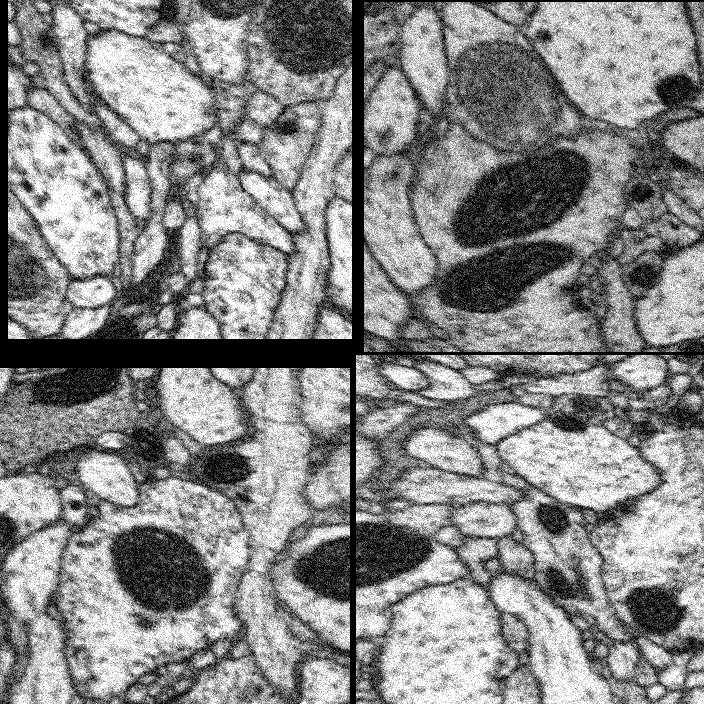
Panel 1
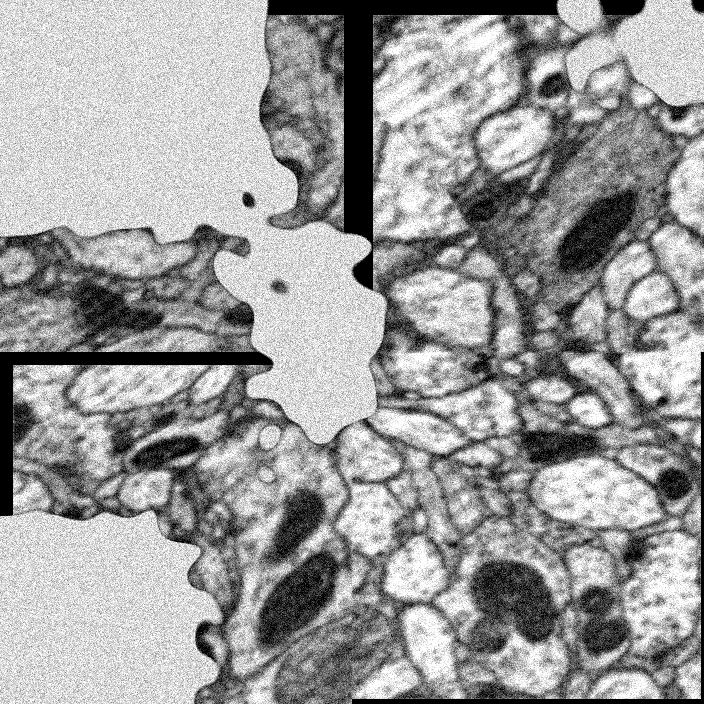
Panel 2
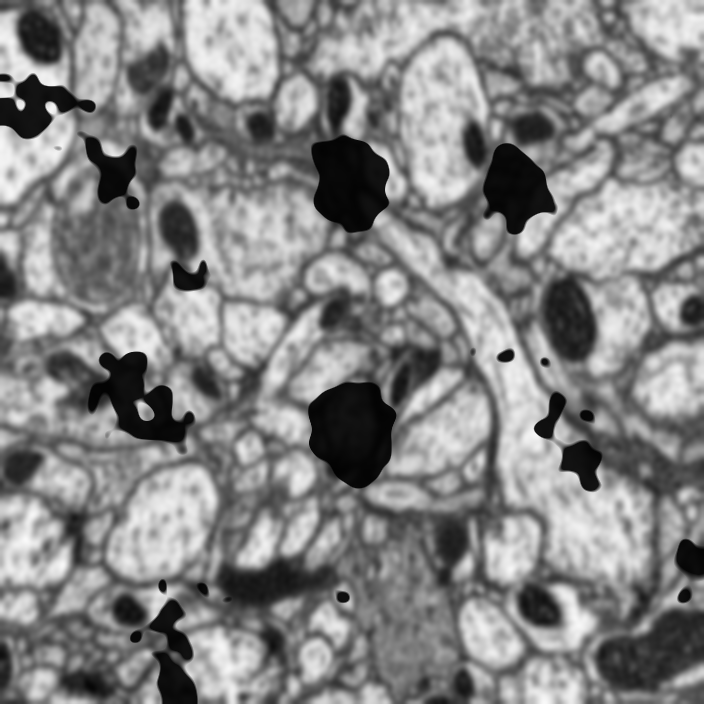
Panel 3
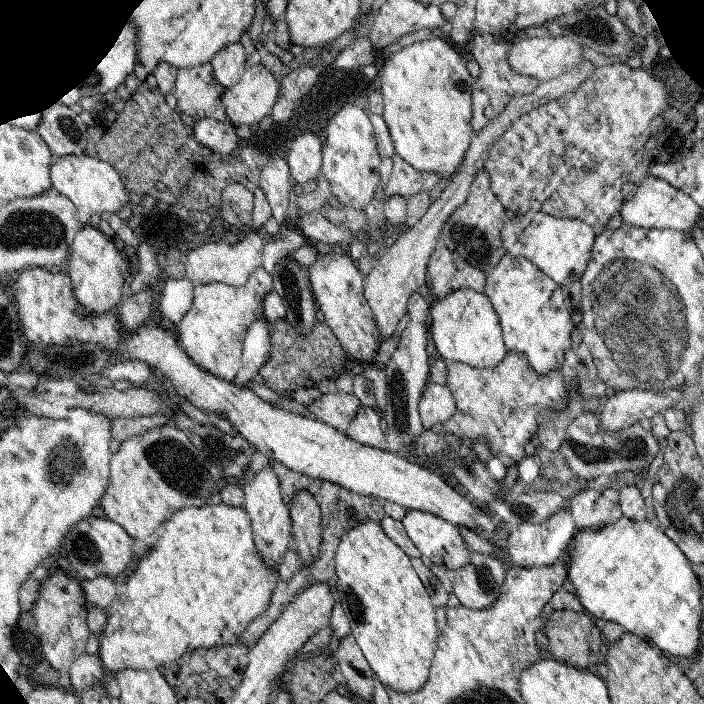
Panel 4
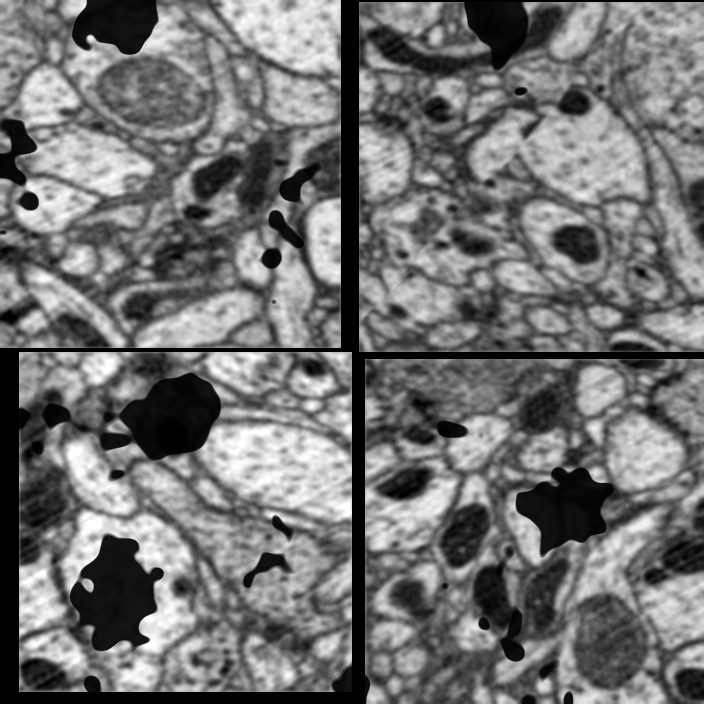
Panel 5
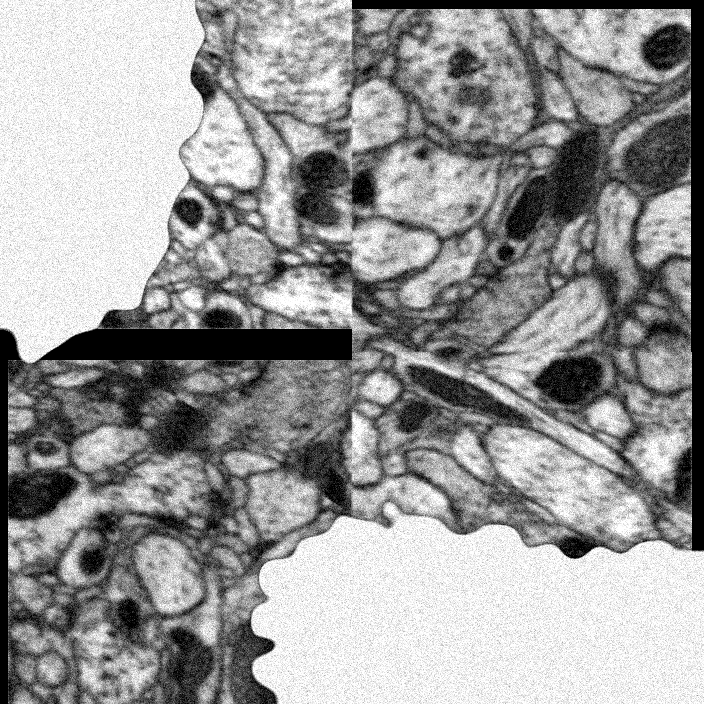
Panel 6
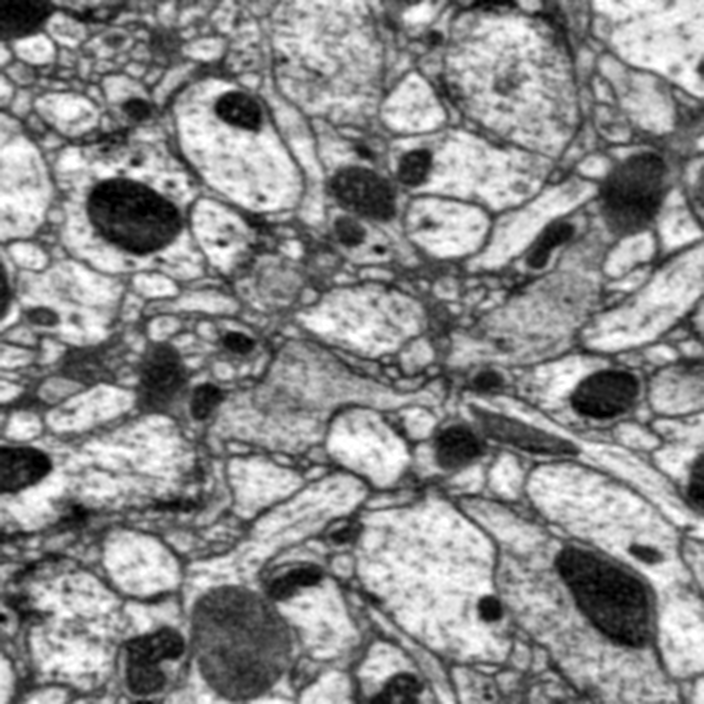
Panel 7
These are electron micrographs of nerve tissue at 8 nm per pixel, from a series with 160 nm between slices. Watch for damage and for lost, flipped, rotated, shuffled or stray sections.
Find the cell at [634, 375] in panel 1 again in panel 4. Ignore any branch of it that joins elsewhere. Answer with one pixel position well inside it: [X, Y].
[534, 546]

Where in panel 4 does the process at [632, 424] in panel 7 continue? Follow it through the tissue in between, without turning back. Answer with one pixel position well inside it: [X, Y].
[477, 583]

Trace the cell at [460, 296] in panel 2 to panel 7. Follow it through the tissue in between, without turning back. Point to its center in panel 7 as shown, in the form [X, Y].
[257, 481]

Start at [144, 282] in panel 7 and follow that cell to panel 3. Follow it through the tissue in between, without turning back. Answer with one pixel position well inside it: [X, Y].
[301, 530]

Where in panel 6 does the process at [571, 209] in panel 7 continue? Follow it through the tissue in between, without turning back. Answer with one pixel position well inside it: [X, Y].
[458, 258]

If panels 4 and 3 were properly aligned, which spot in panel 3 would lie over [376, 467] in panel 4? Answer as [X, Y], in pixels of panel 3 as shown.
[403, 243]

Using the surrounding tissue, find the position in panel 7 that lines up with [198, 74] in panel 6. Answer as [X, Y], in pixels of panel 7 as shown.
[235, 92]

